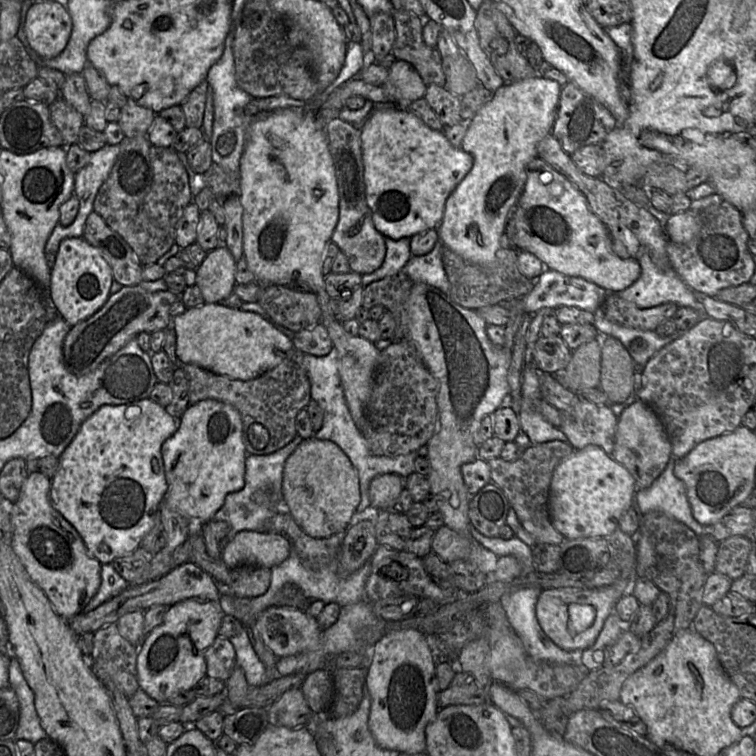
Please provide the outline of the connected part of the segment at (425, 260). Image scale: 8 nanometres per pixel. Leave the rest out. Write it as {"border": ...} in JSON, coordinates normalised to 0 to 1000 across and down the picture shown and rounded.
{"border":[[[581,316],[567,335],[545,337],[533,358],[548,373],[558,373],[574,378],[595,392],[595,374],[585,345],[586,325],[589,325],[587,321]]]}

